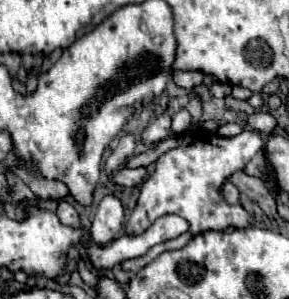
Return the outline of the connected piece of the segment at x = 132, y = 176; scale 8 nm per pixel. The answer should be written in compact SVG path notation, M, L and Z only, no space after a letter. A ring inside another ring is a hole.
M121 168L115 174L115 182L121 186L137 186L139 182L143 182L143 178L147 176L147 168Z

